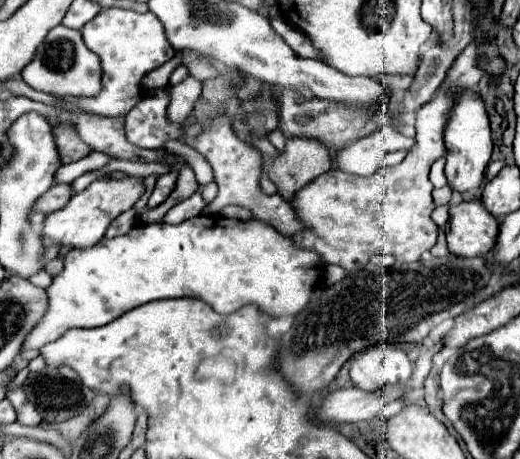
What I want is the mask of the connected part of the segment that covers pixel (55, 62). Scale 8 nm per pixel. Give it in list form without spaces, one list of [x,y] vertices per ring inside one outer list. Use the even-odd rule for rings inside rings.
[[[57,25],[49,31],[45,43],[41,43],[37,55],[33,57],[33,63],[29,63],[25,71],[21,71],[21,77],[29,87],[55,97],[93,97],[101,93],[99,57],[87,49],[79,31],[63,25]]]

